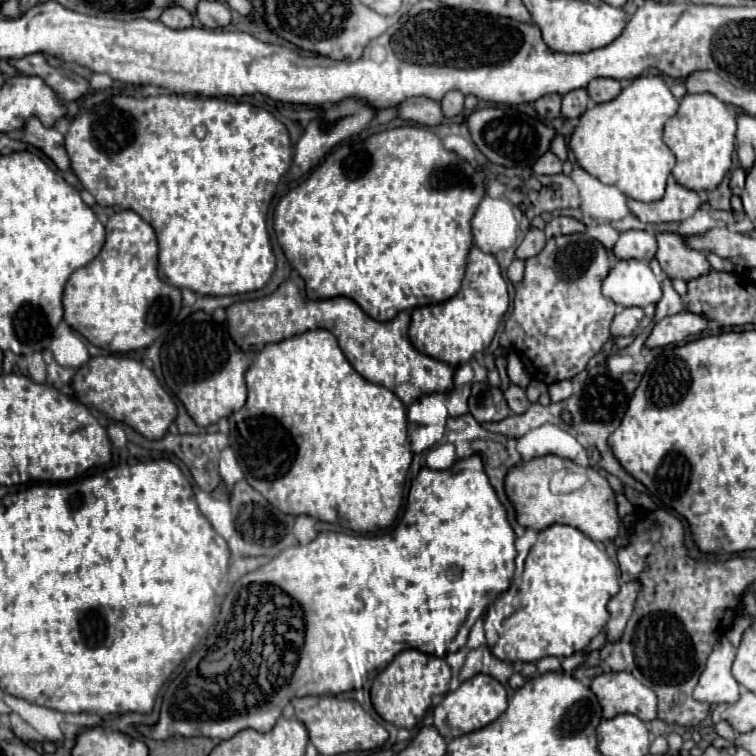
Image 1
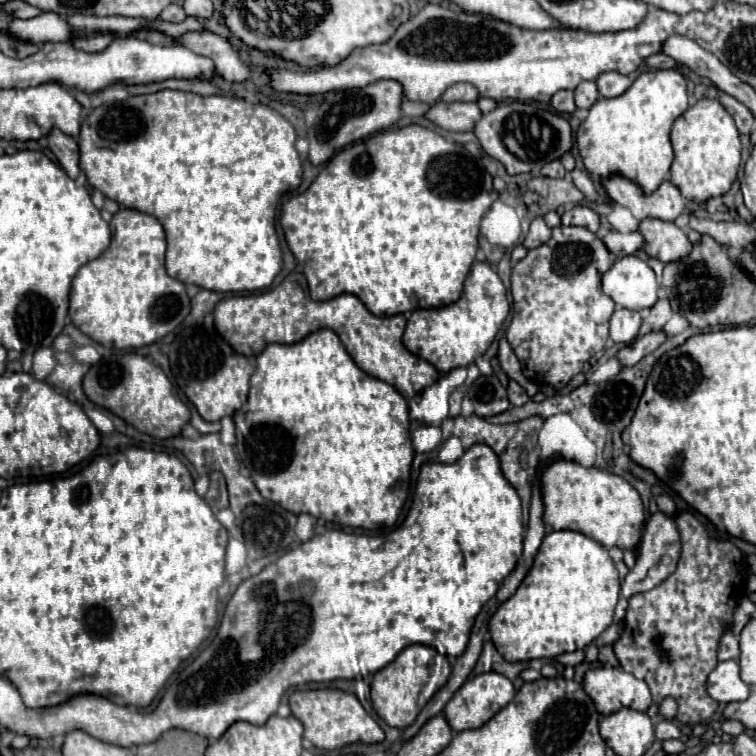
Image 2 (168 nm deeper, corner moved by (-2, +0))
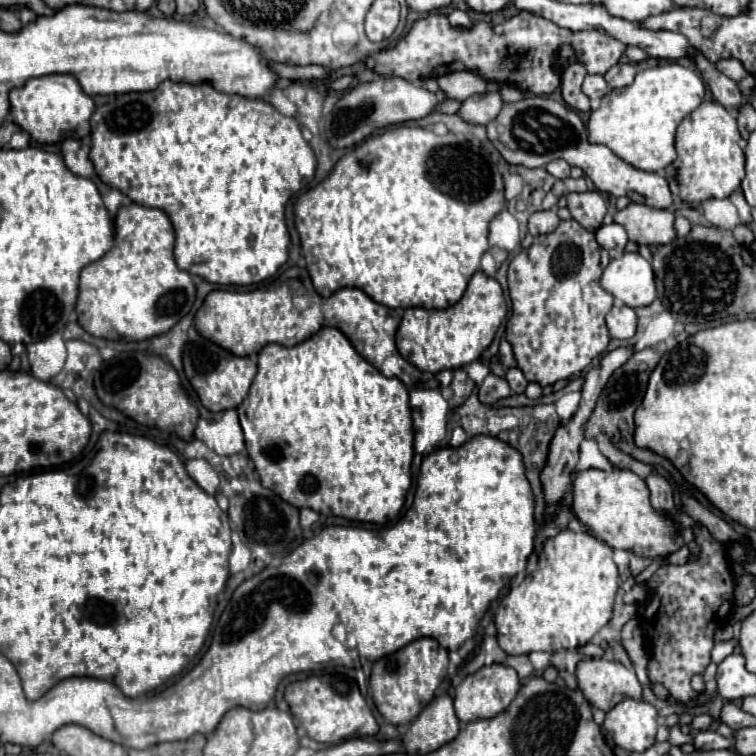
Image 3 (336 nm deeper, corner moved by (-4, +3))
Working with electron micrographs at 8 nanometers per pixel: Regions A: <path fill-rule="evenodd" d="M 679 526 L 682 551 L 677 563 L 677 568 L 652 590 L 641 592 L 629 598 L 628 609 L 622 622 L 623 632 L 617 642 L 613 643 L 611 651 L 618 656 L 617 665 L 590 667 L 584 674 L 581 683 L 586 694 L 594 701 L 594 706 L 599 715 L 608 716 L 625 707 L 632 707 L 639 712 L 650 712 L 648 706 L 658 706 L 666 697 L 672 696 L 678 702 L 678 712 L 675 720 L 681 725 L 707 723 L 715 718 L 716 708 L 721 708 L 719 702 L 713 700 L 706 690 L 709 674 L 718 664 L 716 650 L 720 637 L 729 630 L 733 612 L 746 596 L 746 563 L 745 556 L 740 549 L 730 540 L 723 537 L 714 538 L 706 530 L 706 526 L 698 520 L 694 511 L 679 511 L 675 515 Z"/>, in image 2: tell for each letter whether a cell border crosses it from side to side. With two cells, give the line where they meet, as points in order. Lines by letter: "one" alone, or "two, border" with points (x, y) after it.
A: two, border (617, 665), (645, 683), (654, 705)

